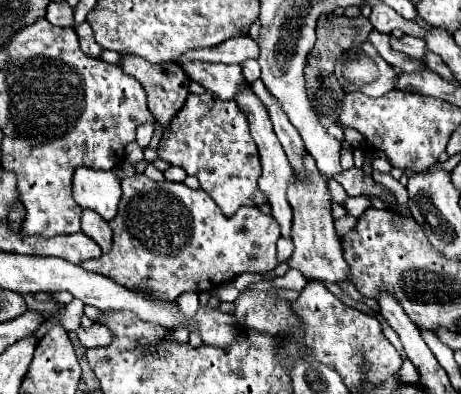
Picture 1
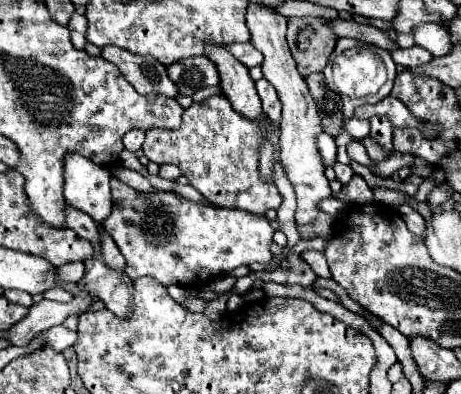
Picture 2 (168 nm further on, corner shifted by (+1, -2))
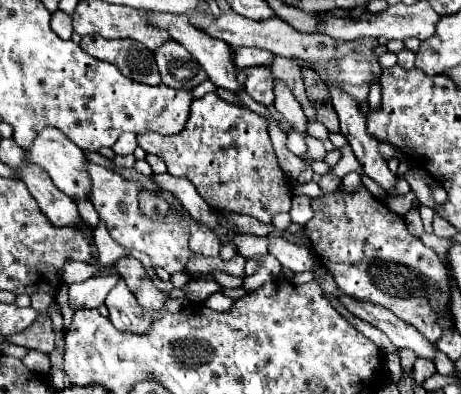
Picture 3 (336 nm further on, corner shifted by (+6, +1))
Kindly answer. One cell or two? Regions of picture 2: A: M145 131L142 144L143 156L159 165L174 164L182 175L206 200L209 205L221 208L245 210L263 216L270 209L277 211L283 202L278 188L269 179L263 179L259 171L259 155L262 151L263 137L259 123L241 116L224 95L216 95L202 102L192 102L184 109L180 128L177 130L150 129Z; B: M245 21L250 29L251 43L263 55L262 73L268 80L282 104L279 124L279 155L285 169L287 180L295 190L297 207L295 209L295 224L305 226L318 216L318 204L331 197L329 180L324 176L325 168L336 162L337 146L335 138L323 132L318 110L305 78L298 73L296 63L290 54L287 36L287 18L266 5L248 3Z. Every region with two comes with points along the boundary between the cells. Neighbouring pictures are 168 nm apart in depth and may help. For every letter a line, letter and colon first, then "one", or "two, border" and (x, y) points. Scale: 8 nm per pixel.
A: one
B: two, border (322, 132), (316, 137), (316, 144), (318, 154), (326, 167)

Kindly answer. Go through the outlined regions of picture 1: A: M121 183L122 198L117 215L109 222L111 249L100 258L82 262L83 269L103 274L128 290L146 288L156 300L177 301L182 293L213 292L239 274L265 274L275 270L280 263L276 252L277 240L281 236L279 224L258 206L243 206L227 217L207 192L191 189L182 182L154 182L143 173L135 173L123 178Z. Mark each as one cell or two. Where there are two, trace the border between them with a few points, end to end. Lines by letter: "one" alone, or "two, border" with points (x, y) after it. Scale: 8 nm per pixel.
A: one

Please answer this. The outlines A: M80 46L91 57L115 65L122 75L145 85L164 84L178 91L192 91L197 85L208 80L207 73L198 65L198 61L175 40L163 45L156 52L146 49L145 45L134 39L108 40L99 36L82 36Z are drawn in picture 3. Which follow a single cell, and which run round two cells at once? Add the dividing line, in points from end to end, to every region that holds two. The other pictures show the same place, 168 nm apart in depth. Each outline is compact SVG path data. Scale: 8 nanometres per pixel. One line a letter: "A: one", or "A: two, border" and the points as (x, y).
A: two, border (154, 52), (154, 60), (162, 83)

